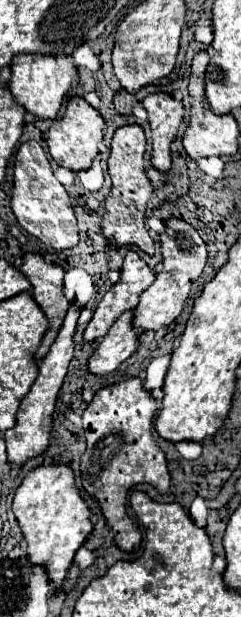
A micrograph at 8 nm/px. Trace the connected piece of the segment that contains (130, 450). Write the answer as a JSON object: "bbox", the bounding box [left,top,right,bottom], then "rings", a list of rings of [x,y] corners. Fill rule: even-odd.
{"bbox":[80,377,170,551],"rings":[[[128,377],[100,389],[82,411],[82,429],[86,439],[86,451],[80,457],[82,485],[100,503],[110,529],[116,527],[114,539],[122,551],[132,551],[142,539],[138,535],[132,535],[136,531],[132,531],[134,525],[128,525],[130,519],[126,515],[126,499],[132,485],[152,483],[160,493],[166,493],[170,489],[166,457],[150,433],[156,411],[156,399],[150,395],[150,391],[146,391],[144,383],[138,377]],[[124,529],[130,529],[130,533]]]}

